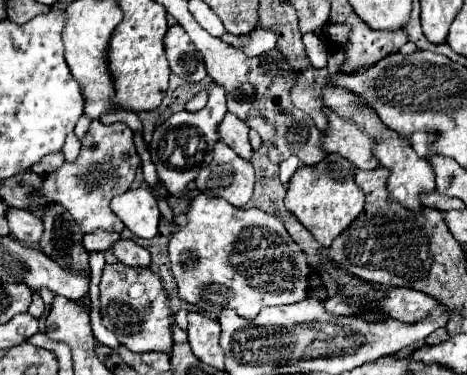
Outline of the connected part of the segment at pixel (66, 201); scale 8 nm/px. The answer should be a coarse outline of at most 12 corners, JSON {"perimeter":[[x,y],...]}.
{"perimeter":[[90,123],[78,159],[42,177],[83,234],[120,233],[116,193],[140,157],[126,123]]}

